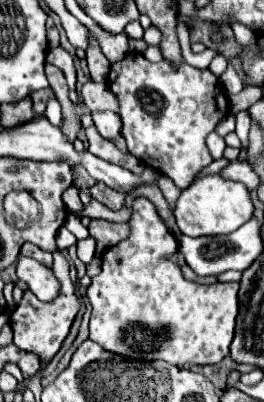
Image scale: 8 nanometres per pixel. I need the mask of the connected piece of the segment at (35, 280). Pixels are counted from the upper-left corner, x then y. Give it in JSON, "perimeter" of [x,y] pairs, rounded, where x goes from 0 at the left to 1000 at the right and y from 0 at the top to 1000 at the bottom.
{"perimeter":[[[76,632],[61,652],[61,682],[68,697],[98,701],[106,721],[129,726],[159,751],[189,751],[220,736],[227,701],[212,697],[205,677],[182,662]]]}

